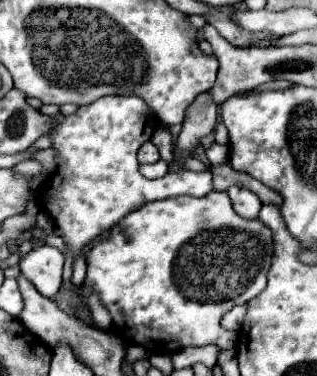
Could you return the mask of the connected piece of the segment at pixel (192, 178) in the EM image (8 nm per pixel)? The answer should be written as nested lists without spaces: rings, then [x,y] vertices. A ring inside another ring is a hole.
[[[103,96],[89,106],[77,108],[75,114],[49,116],[51,128],[47,136],[57,150],[57,172],[49,178],[41,192],[41,204],[53,218],[61,238],[73,254],[71,282],[79,286],[85,280],[83,250],[103,232],[111,230],[129,212],[145,202],[169,196],[207,196],[213,190],[211,172],[181,170],[157,180],[149,180],[139,172],[137,152],[155,132],[157,116],[137,96]]]

